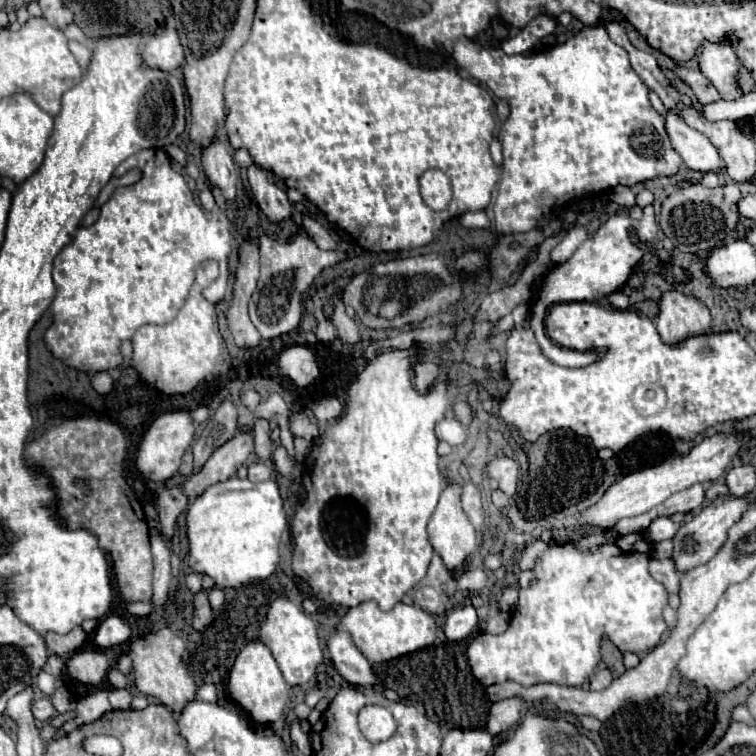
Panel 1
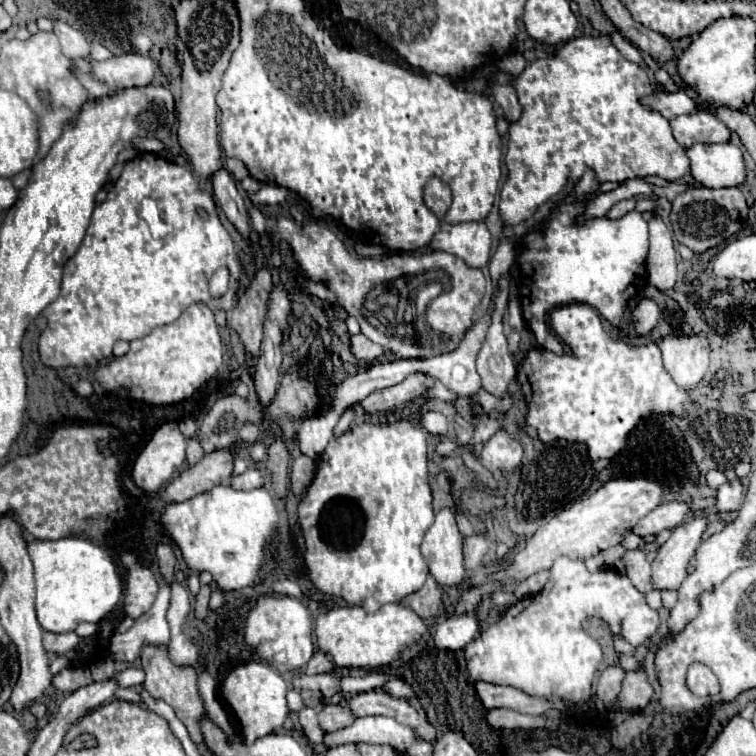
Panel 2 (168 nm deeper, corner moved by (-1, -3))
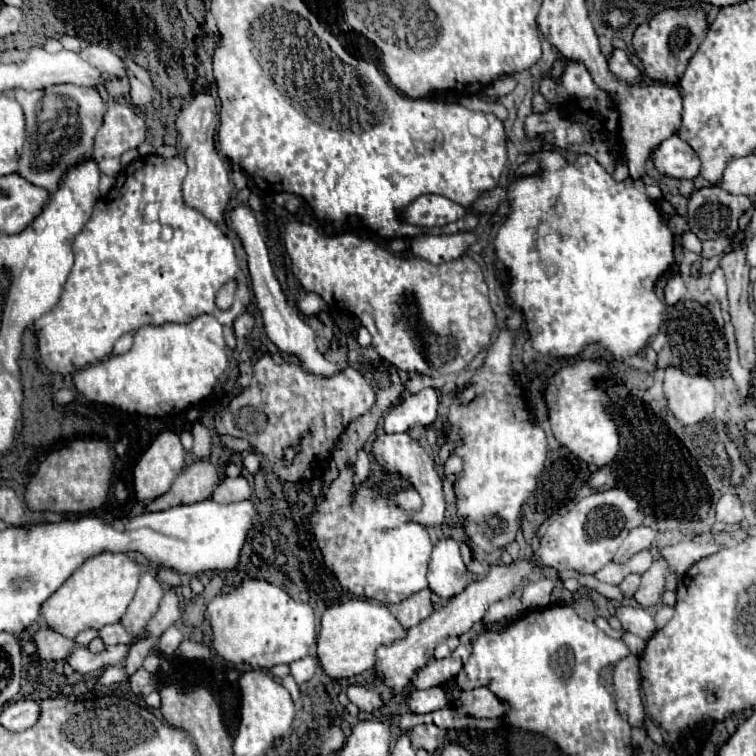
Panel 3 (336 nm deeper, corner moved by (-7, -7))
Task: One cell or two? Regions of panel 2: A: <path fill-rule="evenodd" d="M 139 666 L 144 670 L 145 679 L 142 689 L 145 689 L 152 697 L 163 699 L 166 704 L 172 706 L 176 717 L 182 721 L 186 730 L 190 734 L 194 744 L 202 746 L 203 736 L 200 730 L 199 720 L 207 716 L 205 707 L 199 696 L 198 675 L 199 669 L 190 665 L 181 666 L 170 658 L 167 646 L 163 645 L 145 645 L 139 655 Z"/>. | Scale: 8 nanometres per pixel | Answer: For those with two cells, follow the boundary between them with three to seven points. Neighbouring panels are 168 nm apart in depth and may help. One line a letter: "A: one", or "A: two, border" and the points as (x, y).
A: one

